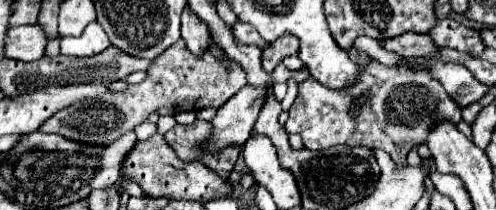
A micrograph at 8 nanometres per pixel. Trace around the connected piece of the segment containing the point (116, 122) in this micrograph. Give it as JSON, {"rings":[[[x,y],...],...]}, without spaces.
{"rings":[[[179,39],[177,43],[173,43],[173,47],[169,47],[169,51],[165,51],[165,55],[153,61],[153,67],[147,69],[147,77],[141,83],[129,85],[127,89],[117,93],[89,99],[85,103],[77,103],[73,107],[65,107],[57,111],[57,115],[49,117],[39,127],[39,131],[57,133],[69,141],[85,145],[109,145],[125,131],[133,131],[149,117],[149,113],[177,115],[181,111],[221,107],[245,85],[247,79],[241,65],[229,63],[229,71],[225,71],[225,63],[221,63],[221,59],[213,59],[213,55],[209,55],[209,49],[205,55],[201,55],[201,59],[197,59],[185,47],[185,41]]]}

